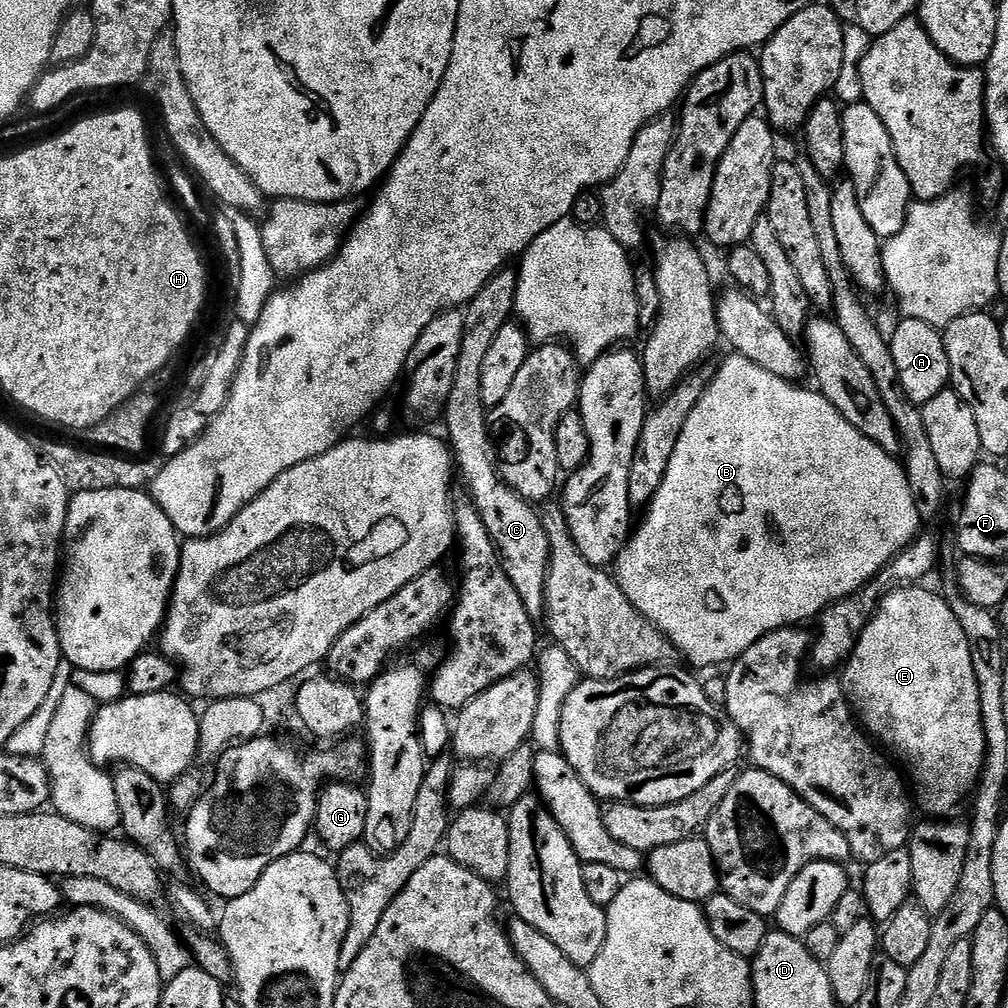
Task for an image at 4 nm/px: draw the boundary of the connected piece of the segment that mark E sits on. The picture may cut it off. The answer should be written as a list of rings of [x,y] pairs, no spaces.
[[[897,586],[885,595],[880,601],[875,616],[868,621],[862,634],[856,643],[856,649],[848,657],[843,665],[842,683],[844,693],[848,695],[848,703],[852,705],[852,711],[858,717],[859,723],[889,753],[893,752],[902,763],[908,767],[907,775],[910,777],[910,788],[914,793],[915,803],[925,812],[928,818],[948,818],[960,803],[967,801],[975,793],[976,785],[980,782],[980,771],[984,765],[984,755],[986,754],[986,738],[982,734],[982,710],[978,702],[978,682],[974,678],[974,662],[970,662],[970,646],[966,646],[966,634],[962,634],[962,626],[958,626],[958,618],[950,610],[950,606],[944,600],[943,595],[927,592],[924,586]]]

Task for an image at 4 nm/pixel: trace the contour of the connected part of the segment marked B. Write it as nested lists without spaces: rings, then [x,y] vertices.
[[[735,354],[729,355],[729,357],[729,360],[720,369],[718,367],[715,369],[712,383],[704,391],[704,396],[696,403],[692,413],[686,418],[686,426],[682,426],[682,434],[678,438],[678,446],[674,446],[674,454],[670,457],[670,466],[666,466],[666,478],[662,478],[662,486],[658,486],[658,492],[654,494],[654,498],[648,503],[648,507],[643,513],[643,516],[645,516],[644,521],[640,524],[640,529],[637,532],[635,529],[631,533],[628,543],[620,551],[619,560],[614,565],[614,575],[620,584],[622,594],[626,594],[626,598],[630,598],[632,605],[648,621],[655,624],[662,635],[668,637],[668,641],[672,643],[673,649],[677,653],[681,652],[689,660],[689,662],[687,661],[689,665],[697,664],[700,668],[712,668],[715,664],[724,664],[723,666],[731,665],[732,661],[738,659],[746,650],[750,650],[750,646],[754,646],[754,642],[758,642],[766,634],[770,634],[774,630],[782,630],[783,628],[807,625],[807,620],[815,621],[825,608],[838,603],[839,600],[845,600],[847,596],[852,596],[854,593],[859,592],[864,585],[869,584],[871,580],[875,580],[878,573],[899,552],[903,552],[916,539],[921,531],[920,524],[922,525],[922,517],[918,506],[914,502],[914,494],[910,494],[908,476],[904,472],[904,465],[897,457],[890,455],[886,450],[882,450],[882,446],[870,442],[870,438],[866,438],[866,434],[862,434],[862,430],[854,430],[854,426],[850,426],[850,422],[846,422],[846,418],[842,418],[842,414],[838,414],[838,410],[834,410],[834,406],[830,406],[830,402],[819,390],[813,390],[811,387],[809,387],[810,389],[800,388],[804,386],[797,386],[790,380],[774,378],[774,374],[770,374],[770,370],[762,370],[762,366],[754,366],[754,362],[750,362],[750,358],[742,358]]]

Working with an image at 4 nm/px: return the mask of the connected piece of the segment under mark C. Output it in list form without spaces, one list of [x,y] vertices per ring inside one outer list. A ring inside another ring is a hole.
[[[505,266],[478,290],[478,294],[463,309],[464,329],[458,350],[458,370],[454,370],[454,386],[442,409],[442,417],[448,423],[447,443],[450,445],[458,472],[468,483],[470,502],[478,510],[490,538],[500,554],[500,566],[506,578],[518,590],[522,606],[526,606],[529,616],[536,618],[544,612],[546,602],[546,578],[550,562],[550,538],[546,526],[542,526],[542,515],[536,512],[529,501],[524,500],[500,476],[494,459],[494,436],[488,433],[490,420],[486,415],[484,402],[484,382],[486,364],[484,359],[493,355],[500,339],[500,331],[513,319],[516,310],[516,291],[521,277]]]

